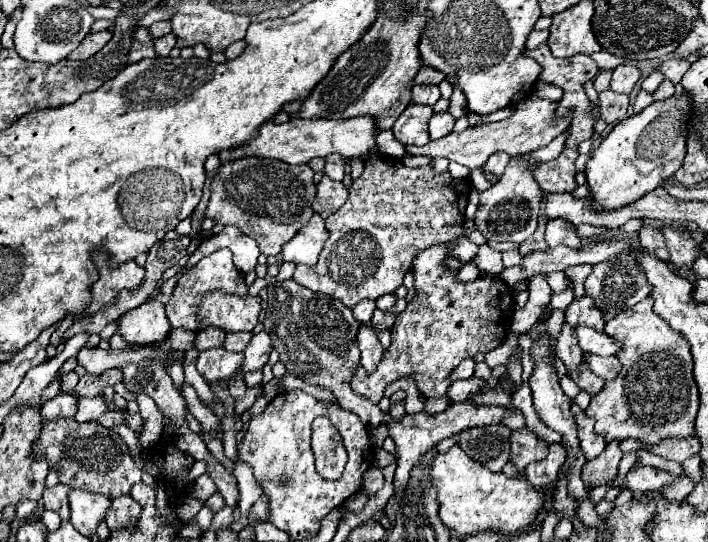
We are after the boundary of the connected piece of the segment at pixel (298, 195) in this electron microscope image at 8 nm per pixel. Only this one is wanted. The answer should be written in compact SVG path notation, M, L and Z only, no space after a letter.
M236 160L234 164L222 164L218 176L210 184L212 196L206 208L206 216L214 222L238 226L244 234L258 242L258 248L266 256L276 256L282 246L290 242L296 232L312 218L312 202L316 198L314 170L308 164L290 166L278 160Z

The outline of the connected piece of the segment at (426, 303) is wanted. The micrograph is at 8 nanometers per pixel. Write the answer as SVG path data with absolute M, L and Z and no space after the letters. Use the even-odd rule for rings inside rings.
M464 238L458 248L448 250L446 244L436 244L420 252L412 262L414 272L414 290L416 298L406 306L404 312L396 316L392 328L392 346L384 352L382 362L376 372L366 374L360 366L352 378L352 388L356 394L368 396L374 404L384 394L384 388L402 376L414 374L418 390L422 396L438 398L446 394L450 380L448 374L464 360L472 358L478 352L490 352L502 344L508 334L512 320L512 290L498 276L482 276L474 282L454 280L454 272L440 266L446 256L454 256L462 262L470 262L478 246ZM442 246L442 260L440 260Z

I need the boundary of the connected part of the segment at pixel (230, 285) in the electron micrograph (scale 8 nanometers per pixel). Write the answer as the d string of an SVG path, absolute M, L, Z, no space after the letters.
M220 248L212 254L208 254L196 266L188 268L180 276L180 280L174 288L174 294L172 294L170 302L166 304L166 316L168 316L172 327L184 327L188 330L198 331L200 328L200 318L198 318L200 302L204 300L204 296L208 292L214 292L214 290L218 290L222 294L236 294L236 296L246 296L248 294L248 288L244 284L244 276L240 276L236 266L232 264L232 252L228 252L228 248Z

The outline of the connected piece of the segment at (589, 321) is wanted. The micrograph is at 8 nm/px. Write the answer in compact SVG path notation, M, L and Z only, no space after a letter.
M580 296L570 302L570 306L566 308L566 322L570 326L576 326L576 324L592 326L598 332L604 330L602 312L592 304L592 298L588 298L588 296Z

